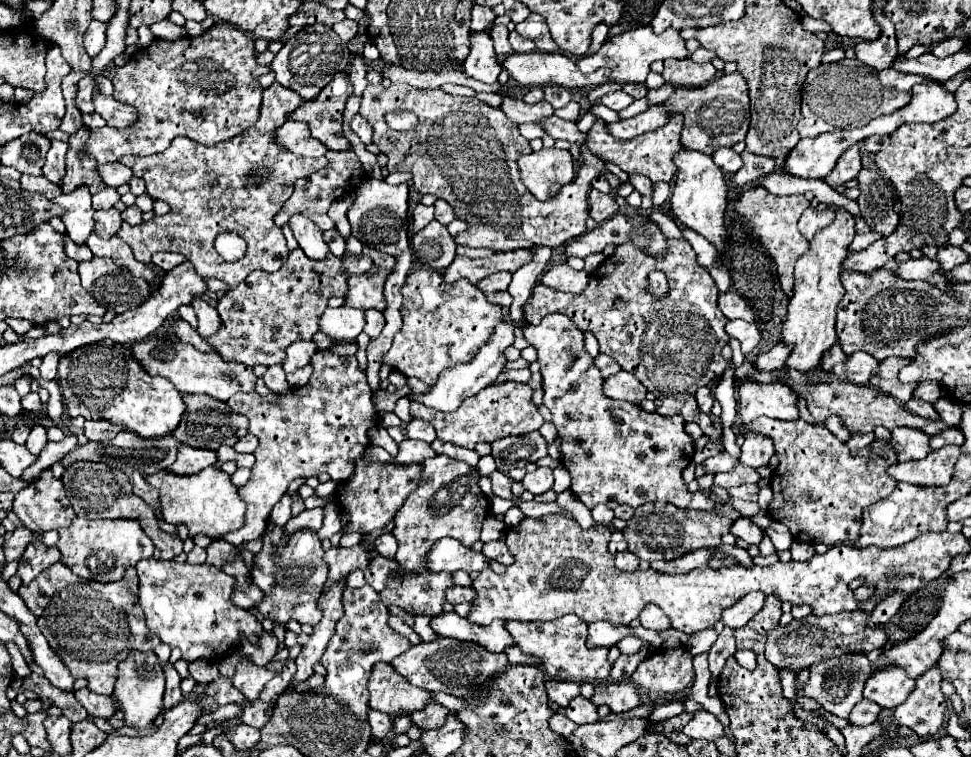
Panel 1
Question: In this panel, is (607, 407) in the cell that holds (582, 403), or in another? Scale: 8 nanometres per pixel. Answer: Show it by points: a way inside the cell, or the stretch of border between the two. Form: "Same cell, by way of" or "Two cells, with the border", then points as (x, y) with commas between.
Same cell, by way of (595, 399)

